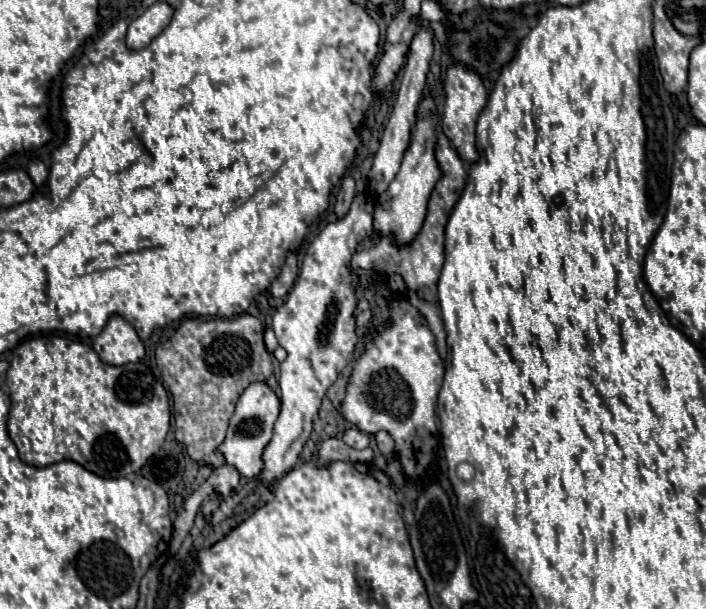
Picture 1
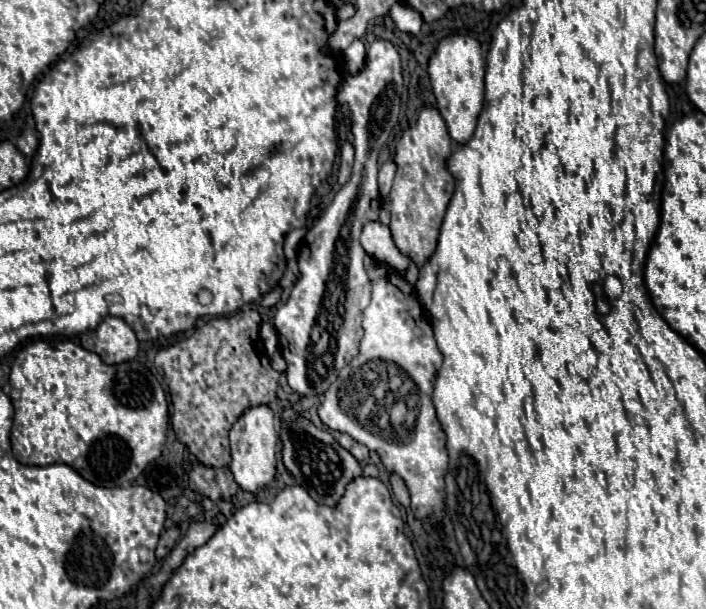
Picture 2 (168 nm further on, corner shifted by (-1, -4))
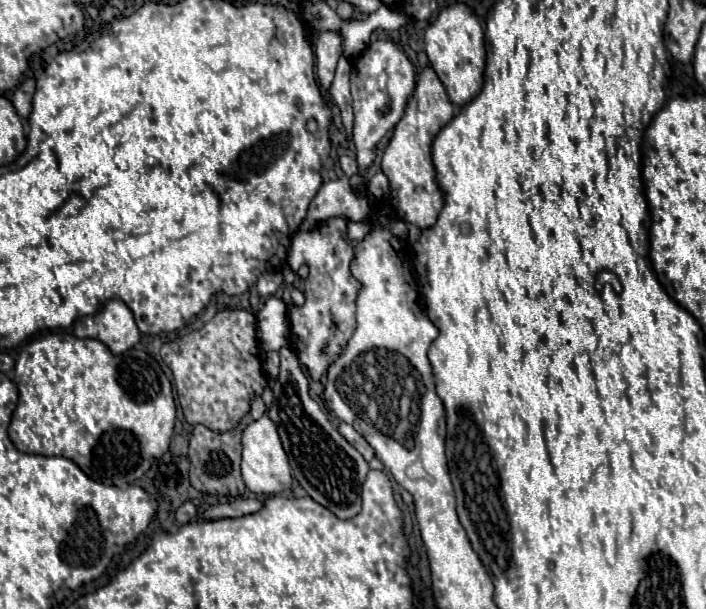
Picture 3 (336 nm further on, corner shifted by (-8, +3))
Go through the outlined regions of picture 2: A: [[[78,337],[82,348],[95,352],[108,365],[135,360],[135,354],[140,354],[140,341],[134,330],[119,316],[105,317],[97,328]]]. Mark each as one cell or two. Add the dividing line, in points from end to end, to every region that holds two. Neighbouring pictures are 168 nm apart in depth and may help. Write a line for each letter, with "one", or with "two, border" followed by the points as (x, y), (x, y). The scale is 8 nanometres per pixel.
A: one

